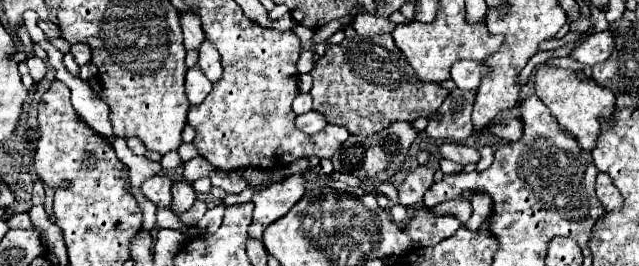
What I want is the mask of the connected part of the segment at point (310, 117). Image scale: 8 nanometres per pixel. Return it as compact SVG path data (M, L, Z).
M308 111L308 113L296 117L296 127L298 127L300 131L308 133L308 135L318 133L320 129L324 129L326 123L328 123L328 121L326 121L324 117L320 117L320 113L316 113L316 111Z

